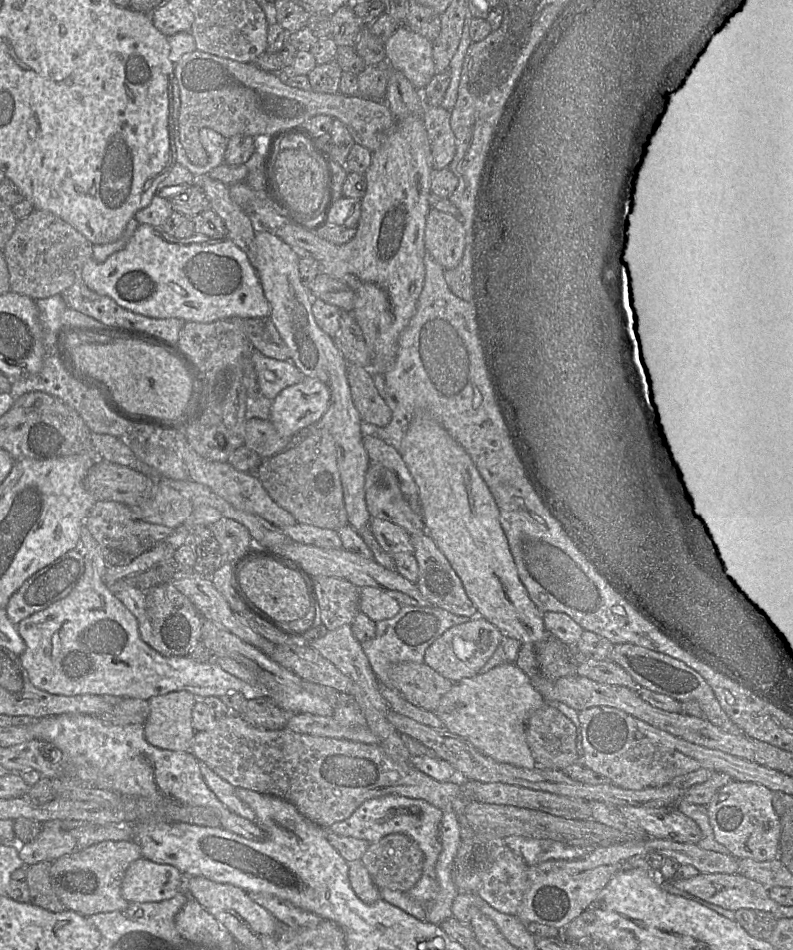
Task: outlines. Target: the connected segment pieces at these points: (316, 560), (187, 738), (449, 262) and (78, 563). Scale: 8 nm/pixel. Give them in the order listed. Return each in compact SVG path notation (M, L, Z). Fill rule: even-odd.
M291 541L288 544L273 546L271 549L291 558L306 572L315 577L324 576L345 579L359 589L367 586L378 588L397 600L401 607L427 607L432 605L422 596L415 583L404 578L395 571L395 569L385 568L378 564L374 559L364 558L357 553L345 550L344 548L326 549Z
M187 691L171 692L147 700L150 714L143 725L147 741L161 749L190 752L196 733L192 711L198 700Z
M431 208L425 226L425 247L444 270L459 265L466 245L466 232L460 220L452 214Z
M77 549L66 554L29 577L10 597L5 607L9 620L18 625L22 620L67 597L85 572L84 558Z

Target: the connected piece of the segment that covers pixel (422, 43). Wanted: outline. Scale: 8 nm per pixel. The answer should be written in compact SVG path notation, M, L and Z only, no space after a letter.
M401 25L384 43L386 60L419 91L436 75L433 42Z

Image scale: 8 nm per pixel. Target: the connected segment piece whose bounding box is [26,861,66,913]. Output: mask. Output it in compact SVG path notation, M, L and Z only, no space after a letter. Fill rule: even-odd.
M41 861L26 866L26 880L30 892L30 903L57 913L66 910L65 905L53 891L50 869L53 861Z

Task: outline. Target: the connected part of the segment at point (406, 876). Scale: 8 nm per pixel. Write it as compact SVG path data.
M390 834L370 844L361 862L368 870L374 884L380 889L408 892L421 878L424 854L417 843L403 834Z

